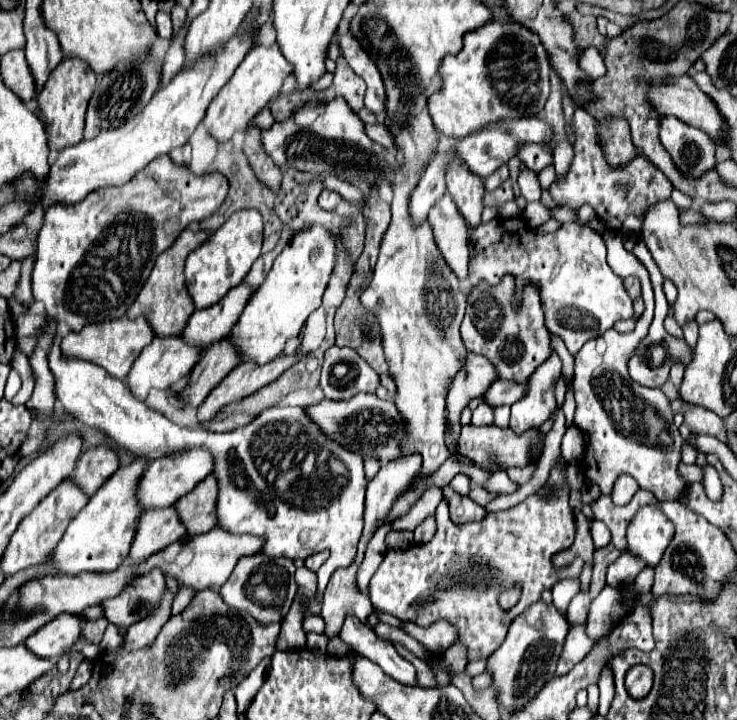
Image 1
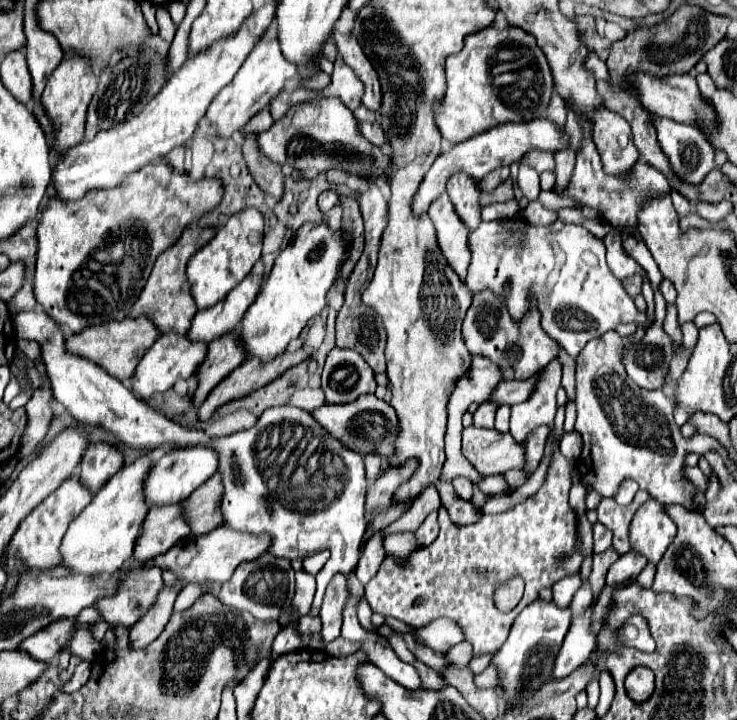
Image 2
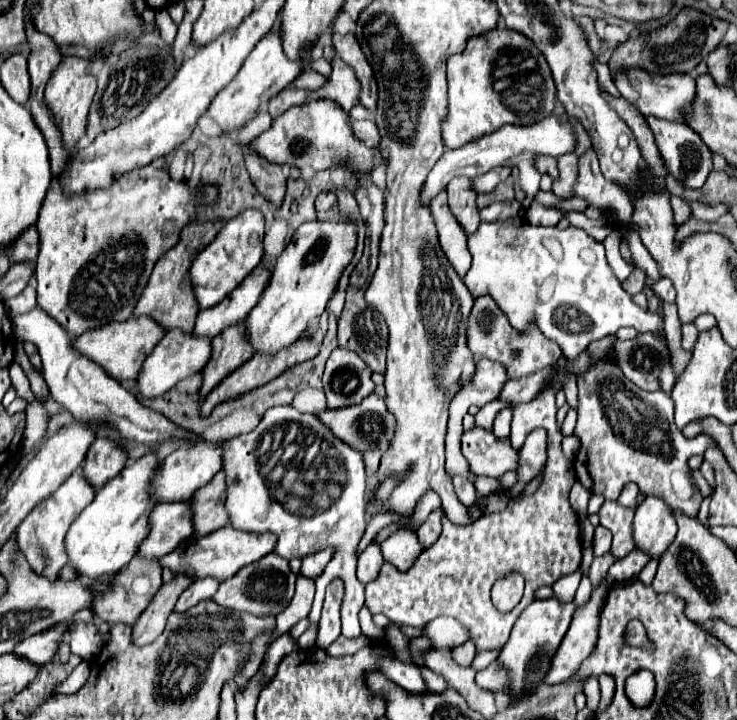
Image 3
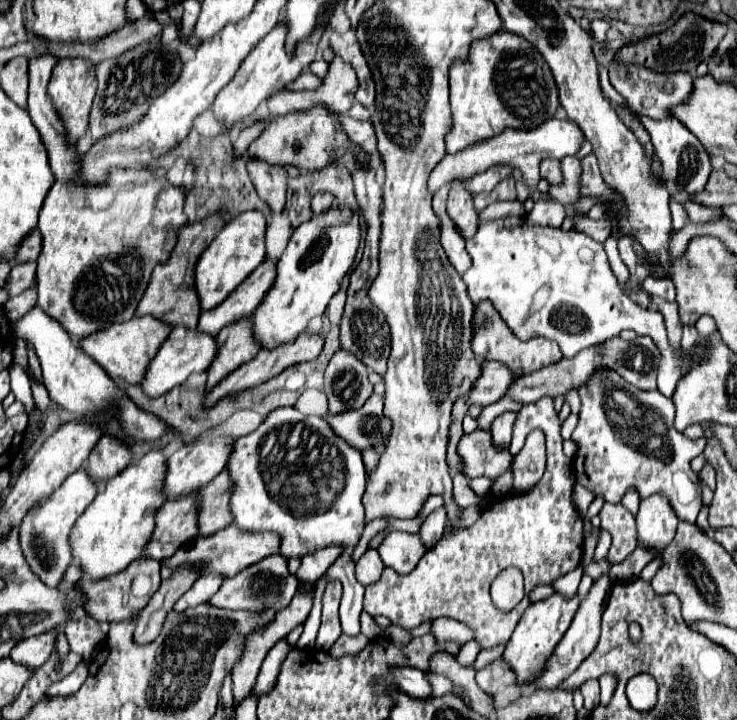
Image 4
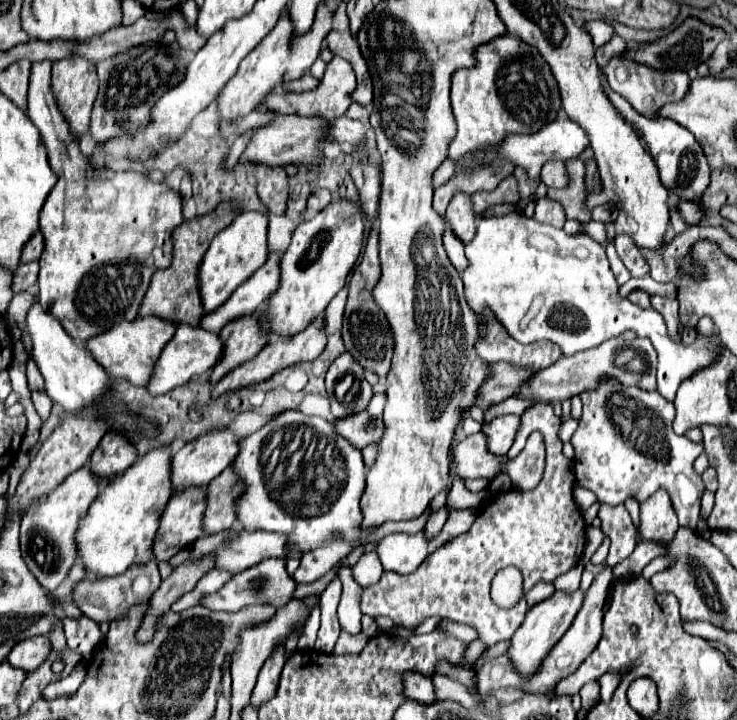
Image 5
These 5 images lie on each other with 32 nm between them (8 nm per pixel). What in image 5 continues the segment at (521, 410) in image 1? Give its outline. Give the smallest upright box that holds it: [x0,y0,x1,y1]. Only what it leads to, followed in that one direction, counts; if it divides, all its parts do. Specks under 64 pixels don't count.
[362,402,584,646]

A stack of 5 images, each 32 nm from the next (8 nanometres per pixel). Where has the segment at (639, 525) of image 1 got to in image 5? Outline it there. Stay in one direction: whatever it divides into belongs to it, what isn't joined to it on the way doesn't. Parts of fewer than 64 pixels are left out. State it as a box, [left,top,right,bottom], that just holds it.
[640,492,678,544]

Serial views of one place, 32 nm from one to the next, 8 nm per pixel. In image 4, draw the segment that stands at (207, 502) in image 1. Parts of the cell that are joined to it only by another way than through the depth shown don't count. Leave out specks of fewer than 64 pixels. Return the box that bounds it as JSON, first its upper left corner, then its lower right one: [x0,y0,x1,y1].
[198,470,232,536]

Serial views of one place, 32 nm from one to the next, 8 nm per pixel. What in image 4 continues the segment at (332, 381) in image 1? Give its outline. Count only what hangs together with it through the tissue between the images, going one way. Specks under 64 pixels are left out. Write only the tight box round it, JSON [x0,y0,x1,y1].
[324,350,372,412]

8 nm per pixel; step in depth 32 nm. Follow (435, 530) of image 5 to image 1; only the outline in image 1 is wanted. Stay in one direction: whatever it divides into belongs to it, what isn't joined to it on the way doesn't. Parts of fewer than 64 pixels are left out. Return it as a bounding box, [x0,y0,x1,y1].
[414,516,434,544]

